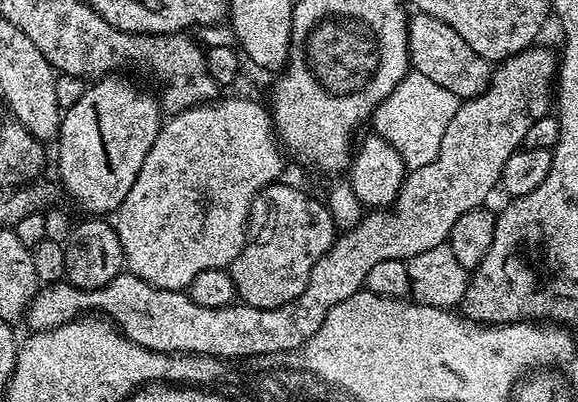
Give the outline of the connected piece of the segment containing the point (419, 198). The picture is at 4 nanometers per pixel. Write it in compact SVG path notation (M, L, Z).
M535 45L502 60L493 68L490 86L475 99L459 102L456 117L444 129L436 161L415 167L405 176L389 209L363 214L354 227L343 230L334 244L316 261L308 285L293 303L260 309L231 305L212 309L196 305L186 291L153 287L129 273L116 276L106 287L82 291L65 281L43 286L30 303L28 320L34 331L46 331L79 318L83 313L101 313L133 343L153 351L184 355L215 355L217 359L245 360L251 355L294 351L304 346L324 325L328 309L348 301L363 290L372 265L380 261L408 261L428 249L443 246L452 227L464 213L483 206L502 181L502 170L515 151L525 144L528 129L552 107L552 84L556 79L556 55Z

